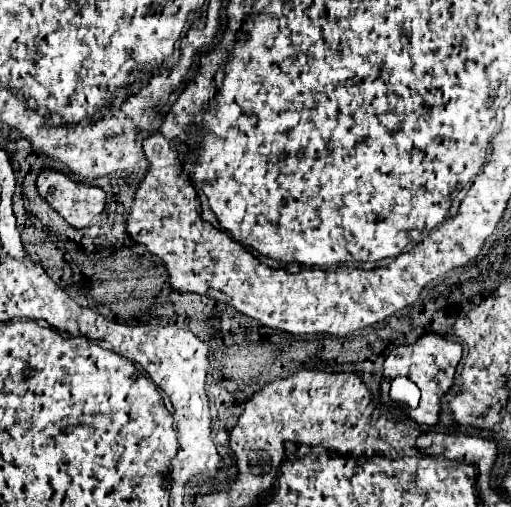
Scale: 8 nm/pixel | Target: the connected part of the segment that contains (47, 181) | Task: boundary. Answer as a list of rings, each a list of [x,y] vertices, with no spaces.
[[[42,171],[36,181],[40,197],[44,197],[74,229],[86,227],[104,211],[104,191],[92,185],[78,185],[58,171]]]

